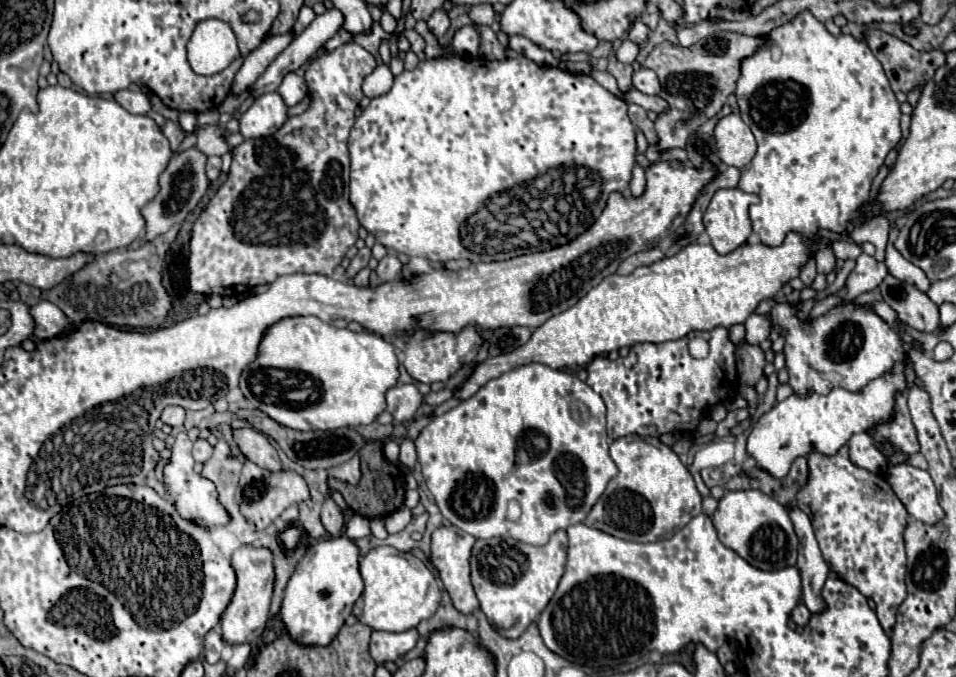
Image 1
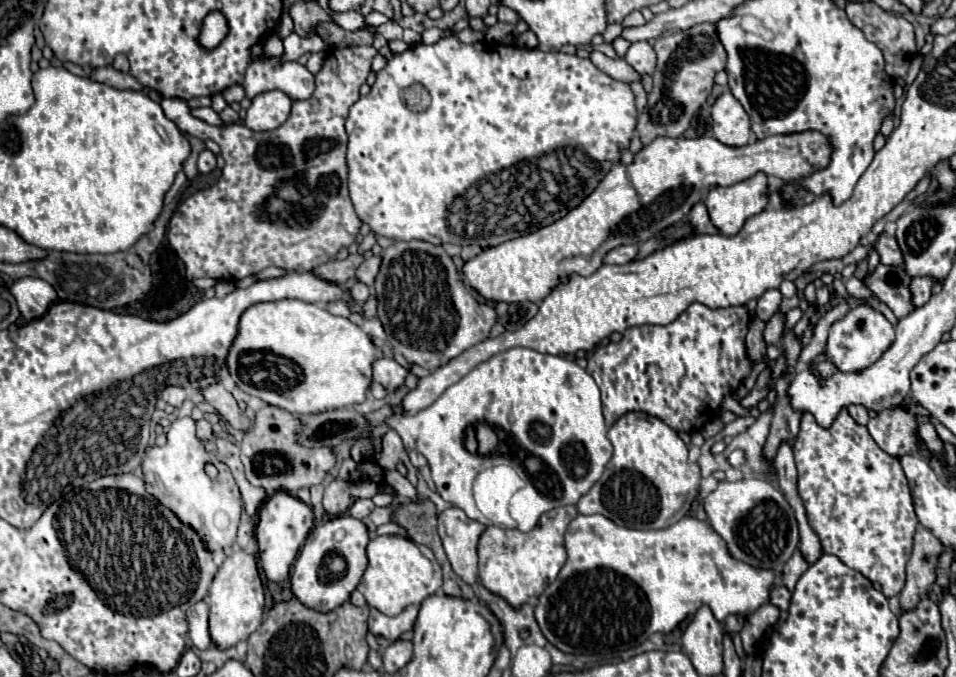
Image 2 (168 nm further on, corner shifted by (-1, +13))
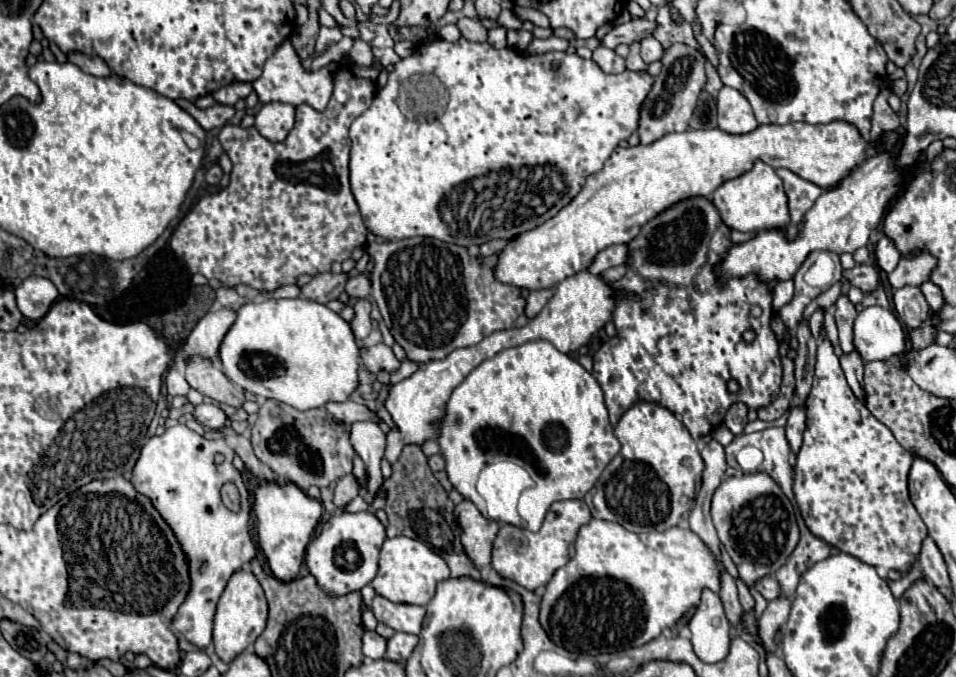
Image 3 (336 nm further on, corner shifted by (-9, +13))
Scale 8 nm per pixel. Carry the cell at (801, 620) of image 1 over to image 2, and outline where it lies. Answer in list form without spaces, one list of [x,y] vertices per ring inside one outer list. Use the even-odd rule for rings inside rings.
[[[774,586],[774,588],[772,588],[770,602],[776,604],[782,612],[788,610],[788,606],[790,606],[790,598],[792,598],[792,592],[786,590],[786,586]]]

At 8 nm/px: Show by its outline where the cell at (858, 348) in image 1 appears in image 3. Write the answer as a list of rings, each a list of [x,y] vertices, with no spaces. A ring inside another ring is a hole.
[[[870,306],[854,322],[854,348],[864,362],[888,360],[906,350],[906,332],[890,310]]]

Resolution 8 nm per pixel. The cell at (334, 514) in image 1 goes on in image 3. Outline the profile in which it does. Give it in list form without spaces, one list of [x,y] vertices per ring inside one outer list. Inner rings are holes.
[[[352,474],[340,478],[338,484],[336,484],[336,490],[334,490],[334,504],[338,508],[344,508],[356,496],[358,496],[358,482],[356,482],[356,478]]]

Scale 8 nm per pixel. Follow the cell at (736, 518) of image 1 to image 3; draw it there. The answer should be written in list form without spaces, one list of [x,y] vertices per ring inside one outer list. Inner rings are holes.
[[[766,472],[724,478],[712,496],[712,520],[722,546],[748,586],[780,568],[800,538],[790,500]]]

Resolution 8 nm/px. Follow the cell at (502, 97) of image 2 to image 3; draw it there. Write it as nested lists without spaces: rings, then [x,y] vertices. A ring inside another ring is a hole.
[[[460,38],[458,42],[446,42],[446,40],[434,40],[428,44],[422,44],[414,50],[416,54],[400,60],[394,70],[390,72],[388,84],[378,90],[374,102],[370,108],[358,116],[350,126],[350,188],[358,202],[360,214],[364,218],[366,228],[386,240],[404,240],[412,236],[430,236],[444,242],[454,242],[454,238],[448,232],[448,226],[440,218],[440,202],[454,186],[462,184],[462,246],[480,246],[494,238],[506,238],[512,240],[520,236],[522,232],[528,232],[542,222],[550,220],[558,210],[562,210],[582,188],[588,174],[594,174],[602,170],[604,162],[610,158],[612,150],[620,144],[620,140],[630,138],[630,134],[638,128],[640,120],[640,104],[648,96],[652,88],[652,76],[644,70],[642,74],[634,70],[624,70],[622,74],[606,74],[598,68],[594,60],[584,60],[578,54],[566,54],[566,52],[548,52],[538,56],[528,56],[522,52],[516,52],[512,48],[496,50],[488,42],[474,44],[466,38]],[[558,62],[560,68],[554,70],[552,64]],[[402,92],[402,94],[400,94]]]

